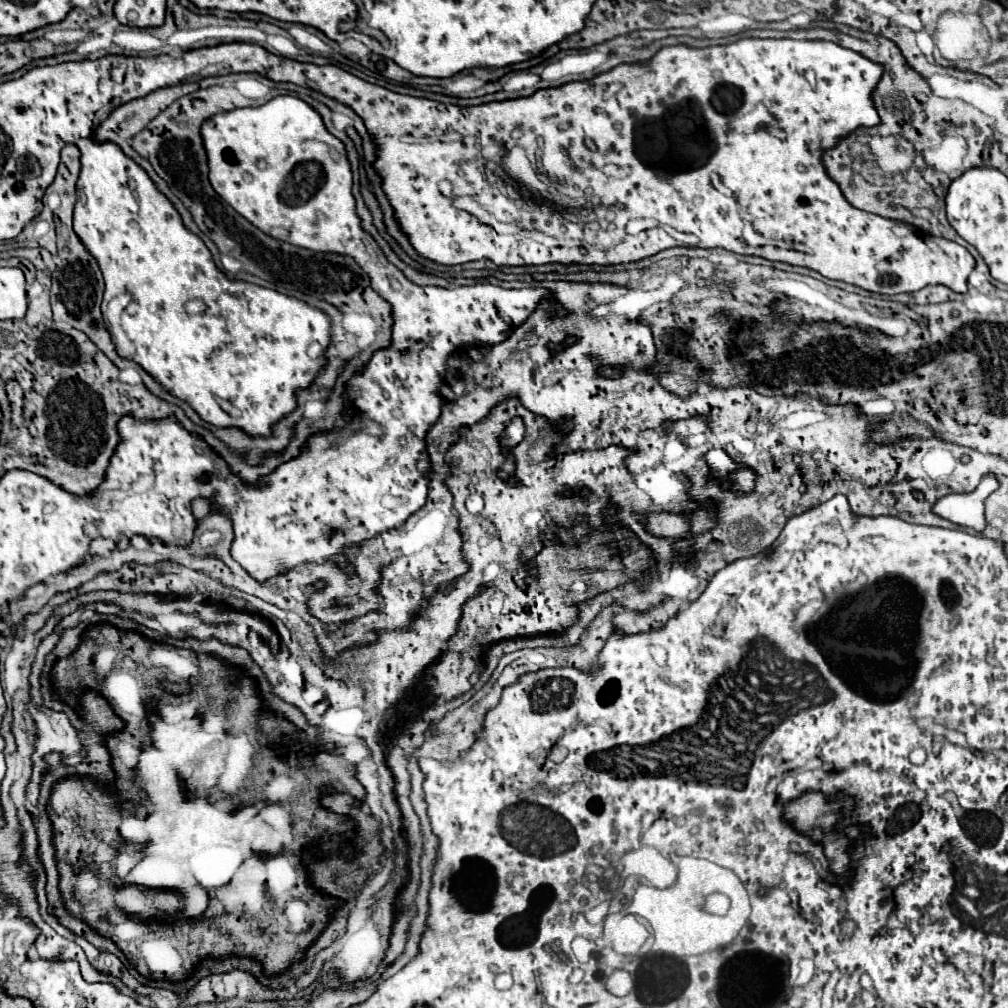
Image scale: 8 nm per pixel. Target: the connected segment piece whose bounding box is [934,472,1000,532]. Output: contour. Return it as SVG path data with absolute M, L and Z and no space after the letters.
M990 472L982 478L982 482L978 484L976 492L968 494L968 496L946 496L940 498L934 506L934 512L938 516L944 516L946 520L966 526L966 528L974 528L974 530L984 530L986 528L985 505L984 501L990 492L994 492L1000 486L1000 482L996 480L996 476Z

